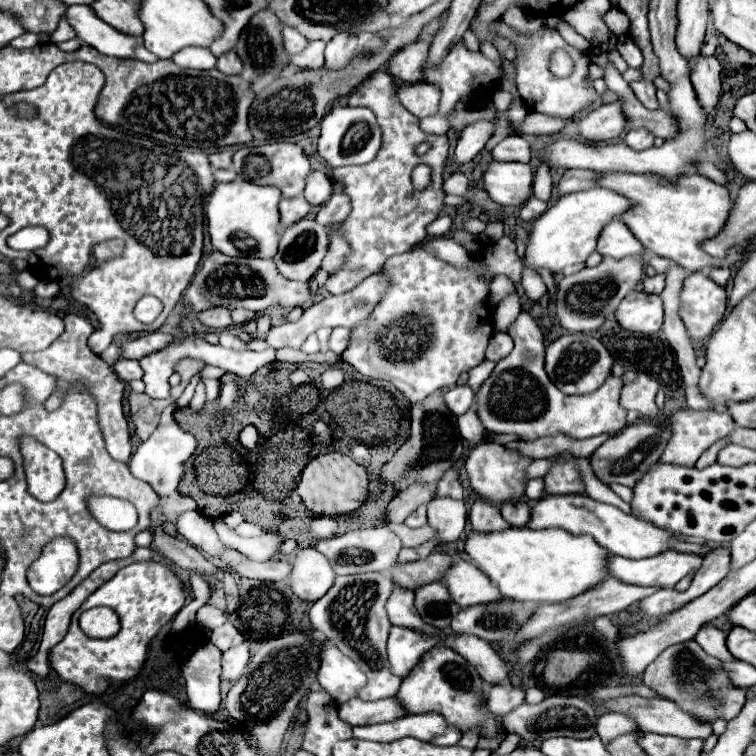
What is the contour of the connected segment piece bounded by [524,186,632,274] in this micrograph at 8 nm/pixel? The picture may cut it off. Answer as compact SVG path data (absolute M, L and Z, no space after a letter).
M600 186L562 196L538 220L532 222L526 252L524 252L524 264L532 270L548 268L552 274L556 274L556 272L562 272L564 266L586 262L586 258L596 248L596 238L602 226L618 218L630 206L632 206L630 200Z

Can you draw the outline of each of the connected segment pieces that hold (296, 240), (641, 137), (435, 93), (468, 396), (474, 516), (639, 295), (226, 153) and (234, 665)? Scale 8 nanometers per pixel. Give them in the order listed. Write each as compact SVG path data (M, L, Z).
M304 218L284 230L284 234L280 238L278 254L274 256L274 264L284 278L308 282L320 268L320 262L322 262L326 250L328 250L328 230L324 226L320 226L318 222Z
M630 128L624 136L624 144L628 144L634 150L646 150L654 144L654 134L646 128Z
M396 84L398 100L406 110L418 118L426 118L436 112L440 90L432 84Z
M464 384L464 386L454 386L454 388L450 388L450 390L446 392L444 400L446 400L448 408L450 408L456 416L460 416L460 414L464 414L464 412L470 410L472 400L474 400L474 392L472 392L472 388L470 388L468 384Z
M476 500L470 508L470 524L476 532L494 532L504 530L510 524L502 520L500 508L496 504L486 504L486 500Z
M630 292L618 304L616 320L622 328L630 332L640 332L640 334L654 334L662 328L662 300L660 296L646 294L646 292Z
M228 148L228 150L222 150L222 152L216 152L218 156L210 156L210 164L212 164L212 168L224 168L224 170L228 170L228 168L232 168L232 154L234 154L234 150L232 148Z
M242 642L240 646L234 646L222 654L222 676L226 680L238 680L248 666L248 642Z

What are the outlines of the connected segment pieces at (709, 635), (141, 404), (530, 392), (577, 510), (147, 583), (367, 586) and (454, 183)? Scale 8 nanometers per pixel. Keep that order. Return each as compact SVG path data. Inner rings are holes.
M704 626L696 636L694 640L702 646L704 652L708 652L710 656L718 658L718 660L734 660L734 656L730 654L730 650L726 648L724 644L724 632L712 628L712 626Z
M130 392L130 416L136 428L136 436L144 442L152 436L154 428L158 426L160 412L166 408L166 400L154 400L148 394L136 394Z
M520 312L518 320L510 326L508 334L514 340L514 350L496 364L490 378L476 392L476 414L486 432L518 434L522 440L536 440L542 436L552 436L556 432L564 432L572 438L592 438L604 432L620 432L626 426L626 408L620 406L620 390L624 386L622 378L610 374L606 378L606 384L600 390L594 390L590 394L580 394L580 396L566 396L550 382L544 370L544 334L540 326L534 322L534 318L528 312Z
M568 494L568 496L546 496L538 502L534 502L530 520L526 524L528 528L564 528L572 534L588 534L592 536L602 548L610 550L610 554L624 556L624 558L648 558L654 554L660 554L668 548L668 540L672 538L666 530L656 528L654 524L640 520L636 516L624 514L620 508L612 504L604 504L598 500L592 500L586 494Z
M134 562L132 566L122 568L112 580L108 580L94 594L90 594L86 602L74 612L66 638L50 650L52 668L62 680L80 684L88 694L100 694L110 680L122 682L134 678L144 664L150 642L156 638L160 628L178 614L178 610L184 606L184 600L184 586L176 572L166 564ZM96 606L108 606L118 614L122 628L114 636L114 640L92 640L80 630L78 616L84 610Z
M366 572L354 576L336 576L330 592L316 600L310 610L308 618L314 630L322 632L340 652L352 658L358 668L366 674L368 682L364 688L358 690L358 698L366 702L374 702L380 698L396 696L402 678L390 672L388 656L386 656L386 640L390 630L390 620L386 616L384 604L392 590L392 578L380 572Z
M458 172L446 176L446 180L442 184L444 194L460 194L462 196L466 192L466 188L468 188L468 178L464 174L458 174Z

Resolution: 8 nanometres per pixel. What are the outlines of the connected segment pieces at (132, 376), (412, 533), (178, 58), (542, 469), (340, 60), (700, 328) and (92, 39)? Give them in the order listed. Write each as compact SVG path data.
M118 360L114 366L114 372L118 374L120 380L124 382L130 382L130 380L136 380L136 378L142 378L142 368L136 360Z
M388 524L388 528L402 540L402 546L410 546L410 548L418 548L422 542L434 538L434 530L430 526L408 528L406 524Z
M194 46L176 52L172 60L182 68L194 68L194 70L210 70L216 66L216 58L208 48L194 48Z
M534 460L528 468L526 468L526 478L532 480L532 478L542 478L550 468L550 462L548 460Z
M340 32L326 44L326 66L336 70L350 62L350 58L358 52L358 36L350 36L346 32Z
M704 272L690 274L682 282L682 292L680 292L680 318L682 318L684 326L686 326L688 336L692 340L698 340L698 342L702 342L704 338L708 338L714 332L714 328L718 326L718 322L724 318L726 302L728 302L726 288L722 284L716 284Z
M68 6L64 12L68 24L76 30L78 38L102 54L116 58L132 58L134 46L142 42L140 36L128 36L106 22L102 22L90 6Z

